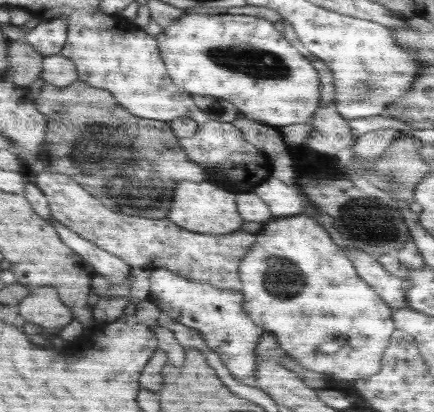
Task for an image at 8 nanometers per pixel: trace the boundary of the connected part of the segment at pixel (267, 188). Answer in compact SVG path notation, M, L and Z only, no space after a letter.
M266 177L254 192L269 206L274 219L302 214L302 201L298 193L276 177Z

